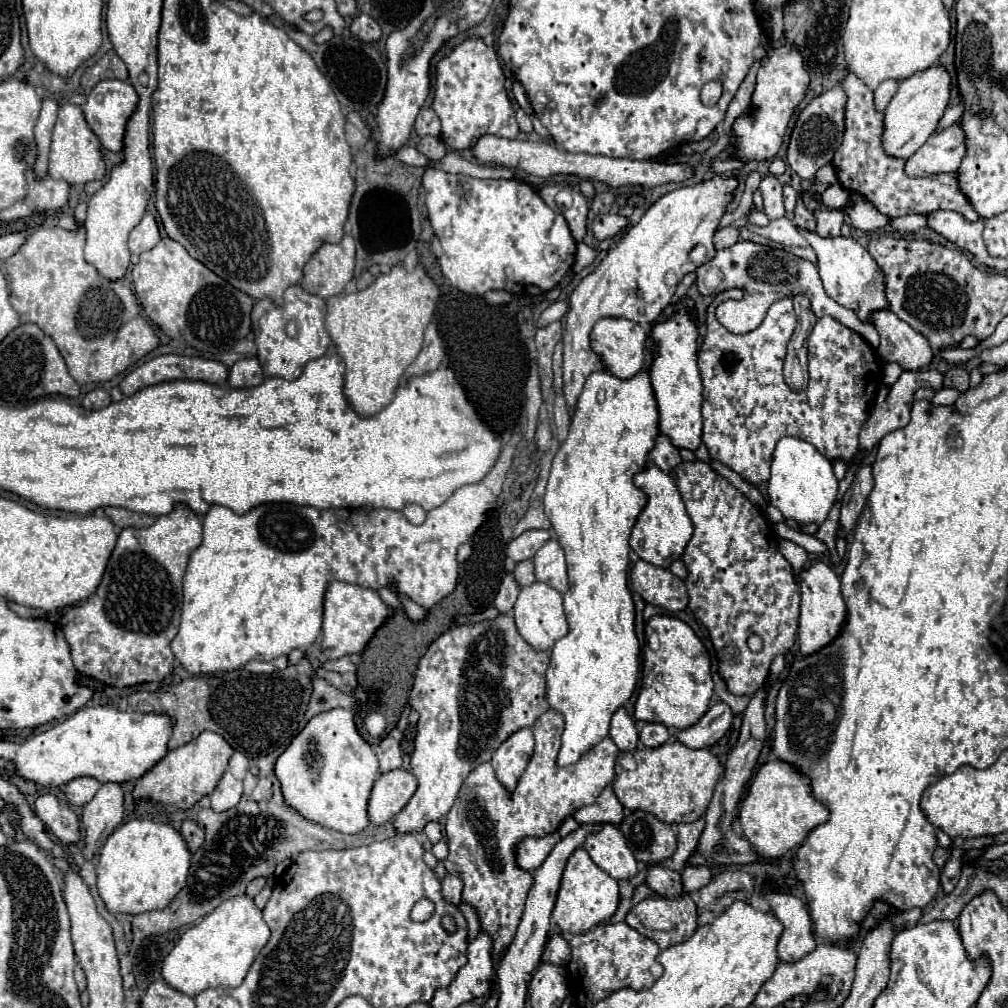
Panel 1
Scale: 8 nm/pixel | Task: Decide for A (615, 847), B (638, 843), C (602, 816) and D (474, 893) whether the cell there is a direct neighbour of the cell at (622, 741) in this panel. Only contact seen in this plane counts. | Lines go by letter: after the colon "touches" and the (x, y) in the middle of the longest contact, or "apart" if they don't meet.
A: apart
B: apart
C: apart
D: touches (614, 743)

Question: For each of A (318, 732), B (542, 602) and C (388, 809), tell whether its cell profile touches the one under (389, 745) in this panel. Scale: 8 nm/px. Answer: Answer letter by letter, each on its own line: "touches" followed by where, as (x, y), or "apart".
A: touches (377, 759)
B: apart
C: touches (390, 771)

